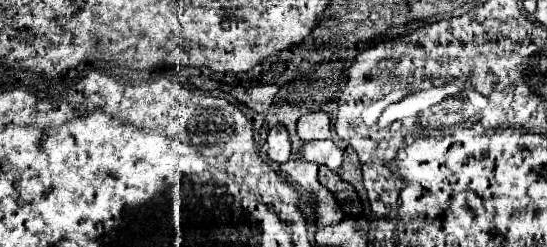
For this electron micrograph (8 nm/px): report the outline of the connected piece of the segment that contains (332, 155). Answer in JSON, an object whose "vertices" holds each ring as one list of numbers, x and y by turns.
{"vertices":[[314,140,304,144,304,160,324,164,330,170,338,172,342,164,342,150,332,140]]}

